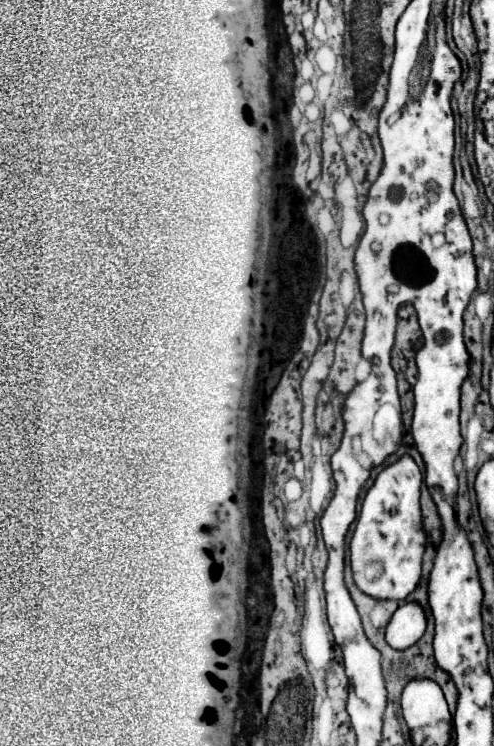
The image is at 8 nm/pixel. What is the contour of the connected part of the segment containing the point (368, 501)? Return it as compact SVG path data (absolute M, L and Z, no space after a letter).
M403 456L395 464L381 470L373 486L365 494L365 500L361 504L361 514L359 514L359 520L357 520L353 538L351 538L351 568L353 568L353 578L355 578L357 588L373 598L403 600L415 590L421 578L421 558L423 558L425 542L427 542L425 530L417 528L421 524L421 508L419 508L421 482L423 482L423 476L417 464L413 462L413 458Z

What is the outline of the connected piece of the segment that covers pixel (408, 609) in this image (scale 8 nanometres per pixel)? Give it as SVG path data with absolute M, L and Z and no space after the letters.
M407 602L395 610L391 622L387 624L385 640L391 648L405 650L425 634L425 628L425 610L419 606L419 602Z

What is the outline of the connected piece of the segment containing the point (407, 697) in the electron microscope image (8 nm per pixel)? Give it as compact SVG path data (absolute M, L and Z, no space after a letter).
M413 680L405 686L401 708L409 730L451 722L451 714L441 688L431 680Z

